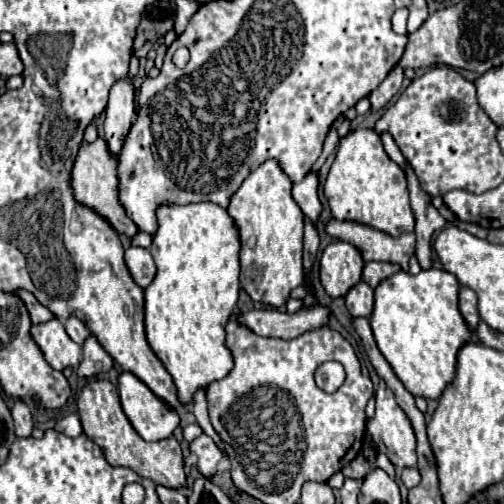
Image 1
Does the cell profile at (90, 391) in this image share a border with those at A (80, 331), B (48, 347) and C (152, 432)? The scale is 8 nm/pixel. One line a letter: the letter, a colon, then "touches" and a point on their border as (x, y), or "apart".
A: apart
B: apart
C: touches (131, 422)

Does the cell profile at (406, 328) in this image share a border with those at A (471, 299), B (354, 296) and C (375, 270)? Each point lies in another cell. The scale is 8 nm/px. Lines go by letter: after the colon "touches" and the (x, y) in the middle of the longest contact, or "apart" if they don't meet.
A: touches (461, 311)
B: touches (373, 304)
C: touches (387, 277)

